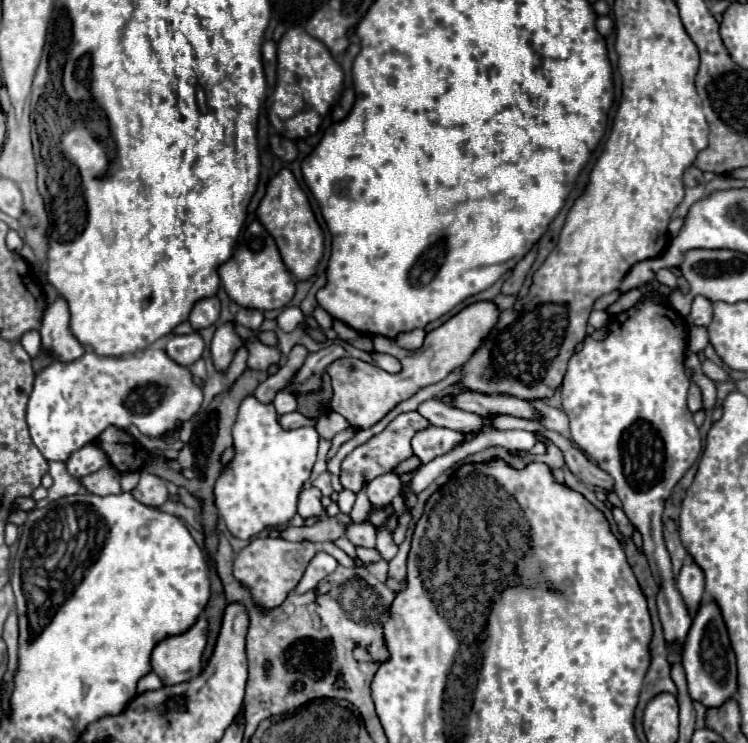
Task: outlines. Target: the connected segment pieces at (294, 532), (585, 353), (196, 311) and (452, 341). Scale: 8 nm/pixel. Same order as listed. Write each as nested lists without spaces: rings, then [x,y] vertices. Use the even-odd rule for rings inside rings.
[[[336,514],[334,518],[326,518],[322,522],[316,522],[314,526],[288,526],[280,532],[280,538],[300,542],[300,540],[310,540],[310,542],[334,542],[336,538],[344,536],[346,526],[352,524],[348,514]]]
[[[640,300],[616,318],[604,340],[586,336],[582,350],[570,358],[560,386],[562,408],[570,418],[574,444],[614,478],[614,492],[642,534],[644,554],[658,584],[656,604],[666,642],[684,644],[692,612],[676,588],[662,538],[662,510],[672,488],[702,452],[702,440],[686,404],[690,386],[684,374],[686,326],[676,320],[680,316],[674,310],[652,300]]]
[[[210,296],[210,298],[198,300],[194,304],[188,322],[192,324],[194,330],[200,330],[200,328],[214,324],[218,320],[218,316],[220,316],[220,300],[216,296]]]
[[[492,302],[470,304],[464,310],[460,310],[456,316],[446,320],[442,326],[428,332],[422,348],[418,348],[416,352],[408,352],[408,350],[400,348],[394,340],[390,340],[386,336],[378,336],[378,352],[388,352],[388,354],[396,356],[402,364],[402,370],[398,374],[390,374],[370,362],[362,362],[352,356],[334,360],[326,368],[326,372],[330,374],[330,380],[332,380],[330,408],[334,412],[342,414],[354,430],[366,430],[366,428],[374,426],[398,402],[408,400],[420,388],[436,384],[436,382],[444,380],[452,370],[460,368],[476,352],[476,348],[480,348],[482,340],[494,328],[496,320],[498,320],[498,310]]]

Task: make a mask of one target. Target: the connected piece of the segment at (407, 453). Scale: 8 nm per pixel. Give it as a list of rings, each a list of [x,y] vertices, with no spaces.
[[[416,410],[412,412],[404,412],[400,416],[396,416],[380,434],[372,436],[368,442],[364,442],[362,446],[358,446],[356,450],[352,450],[344,462],[342,462],[342,472],[340,472],[340,484],[342,488],[346,490],[352,490],[354,494],[362,488],[362,484],[368,484],[370,480],[374,480],[376,476],[382,476],[382,474],[388,474],[392,472],[400,462],[404,462],[406,458],[410,458],[414,452],[412,452],[412,446],[410,446],[410,440],[416,432],[428,428],[430,422],[424,420],[424,416],[420,416]]]

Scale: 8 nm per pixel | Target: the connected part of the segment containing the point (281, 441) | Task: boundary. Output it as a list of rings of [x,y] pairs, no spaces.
[[[248,396],[240,404],[232,436],[236,456],[222,470],[214,496],[220,518],[226,522],[228,530],[236,538],[248,540],[266,526],[288,524],[296,514],[298,494],[310,478],[310,470],[316,462],[318,432],[314,426],[284,430],[278,424],[274,404],[260,404],[254,396]]]

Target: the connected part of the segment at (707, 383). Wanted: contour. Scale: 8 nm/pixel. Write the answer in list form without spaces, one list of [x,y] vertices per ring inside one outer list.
[[[696,372],[692,378],[700,388],[702,388],[702,396],[704,396],[704,410],[712,410],[716,404],[716,386],[710,378],[706,378],[702,372]]]

